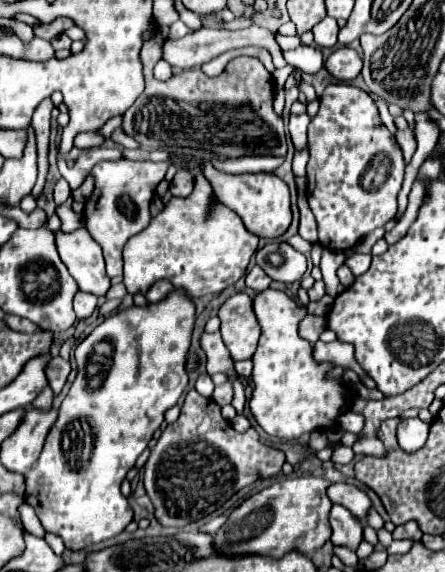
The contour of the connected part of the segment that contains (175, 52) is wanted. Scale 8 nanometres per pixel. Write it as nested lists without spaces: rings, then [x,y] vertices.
[[[251,25],[247,29],[241,29],[241,31],[219,31],[219,29],[199,29],[183,39],[165,39],[163,43],[163,59],[171,65],[171,67],[179,67],[179,69],[191,69],[191,67],[199,67],[207,61],[211,61],[213,57],[229,51],[229,49],[239,49],[239,47],[247,47],[247,45],[255,45],[255,47],[265,47],[271,51],[273,55],[273,63],[275,67],[285,67],[287,63],[283,61],[283,55],[281,55],[281,47],[277,45],[275,41],[275,35],[263,27],[257,27],[257,25]]]

